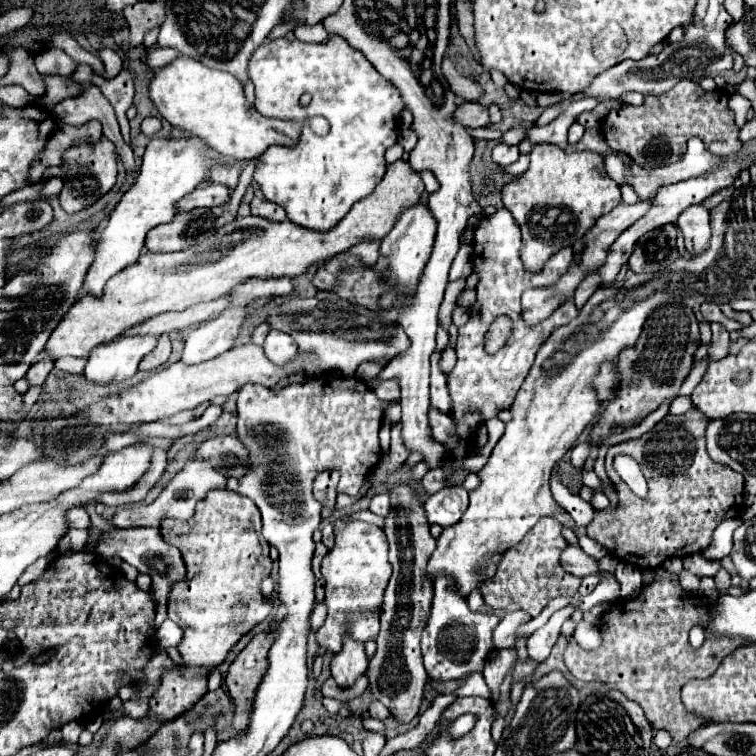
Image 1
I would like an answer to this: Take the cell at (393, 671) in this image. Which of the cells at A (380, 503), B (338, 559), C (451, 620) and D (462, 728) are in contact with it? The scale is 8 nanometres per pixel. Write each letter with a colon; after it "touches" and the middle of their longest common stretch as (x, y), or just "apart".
A: touches (390, 505)
B: touches (387, 583)
C: touches (424, 630)
D: apart

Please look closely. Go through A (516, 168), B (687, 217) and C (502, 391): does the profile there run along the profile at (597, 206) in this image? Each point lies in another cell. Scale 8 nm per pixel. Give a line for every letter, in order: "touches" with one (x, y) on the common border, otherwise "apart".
A: touches (526, 168)
B: apart
C: touches (521, 245)

